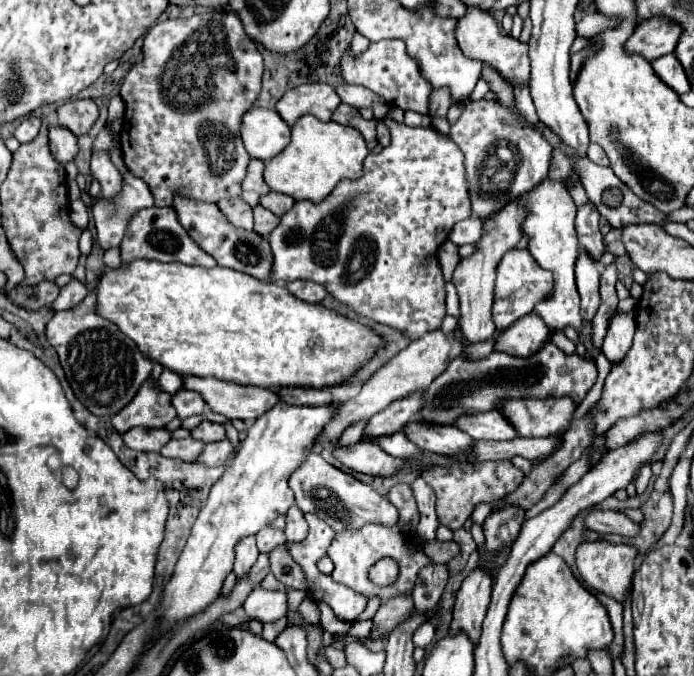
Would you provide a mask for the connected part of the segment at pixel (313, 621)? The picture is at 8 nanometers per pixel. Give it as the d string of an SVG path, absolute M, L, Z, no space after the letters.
M305 598L305 600L303 600L299 606L298 610L301 617L307 624L318 626L322 631L322 627L320 625L320 613L313 601Z

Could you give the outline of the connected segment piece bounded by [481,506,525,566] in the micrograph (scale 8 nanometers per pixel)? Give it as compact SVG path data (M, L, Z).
M507 506L499 512L487 516L483 524L485 532L485 548L481 552L495 552L495 562L501 566L509 556L509 546L517 538L521 526L525 522L525 512L515 506Z

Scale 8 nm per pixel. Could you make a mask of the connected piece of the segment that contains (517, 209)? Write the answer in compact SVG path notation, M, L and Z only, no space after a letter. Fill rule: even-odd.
M521 196L515 198L515 202L507 202L507 206L503 206L503 210L499 210L499 212L501 214L483 218L483 236L479 242L475 242L477 250L469 258L459 260L459 264L453 272L453 284L457 288L459 302L461 302L459 326L463 330L463 336L471 344L491 340L495 334L495 324L491 320L495 268L499 264L499 258L521 240L521 224L527 218L527 210L521 206Z

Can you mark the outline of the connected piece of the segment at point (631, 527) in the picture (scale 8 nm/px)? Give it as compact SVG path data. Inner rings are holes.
M593 510L585 518L585 526L589 526L589 530L595 530L599 534L621 534L627 538L641 532L641 524L613 510Z

